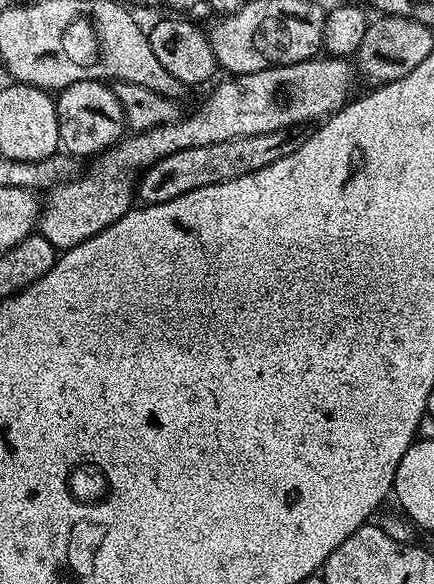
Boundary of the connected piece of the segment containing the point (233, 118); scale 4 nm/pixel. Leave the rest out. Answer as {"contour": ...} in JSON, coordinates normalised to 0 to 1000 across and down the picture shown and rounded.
{"contour":[[[735,96],[532,132],[532,140],[512,140],[486,158],[465,188],[348,223],[302,228],[224,272],[226,286],[210,298],[191,296],[164,312],[122,320],[92,368],[97,406],[122,418],[127,430],[150,432],[240,397],[240,390],[267,384],[311,351],[313,325],[300,298],[316,300],[396,260],[470,253],[470,247],[516,247],[516,240],[562,233],[599,233],[599,226],[677,223],[703,209],[724,212],[749,204],[809,173],[818,159],[816,127],[820,134],[820,113],[806,99]]]}

